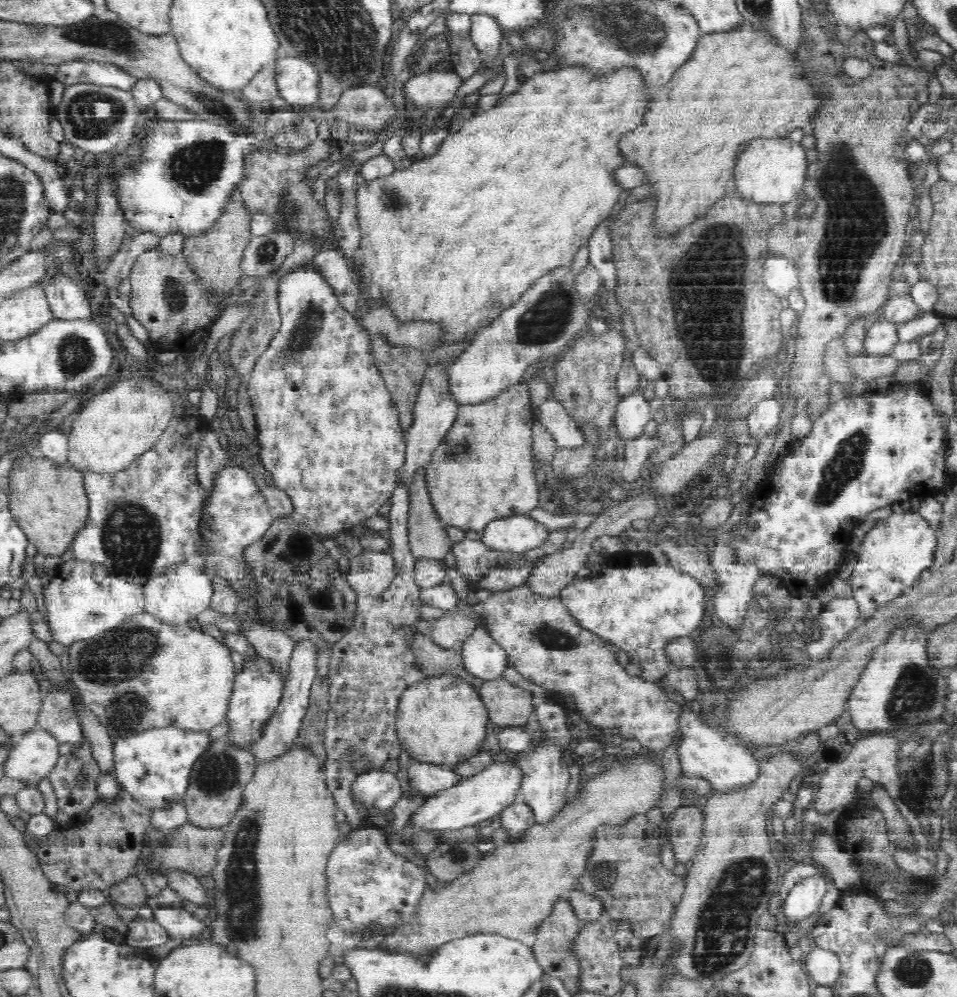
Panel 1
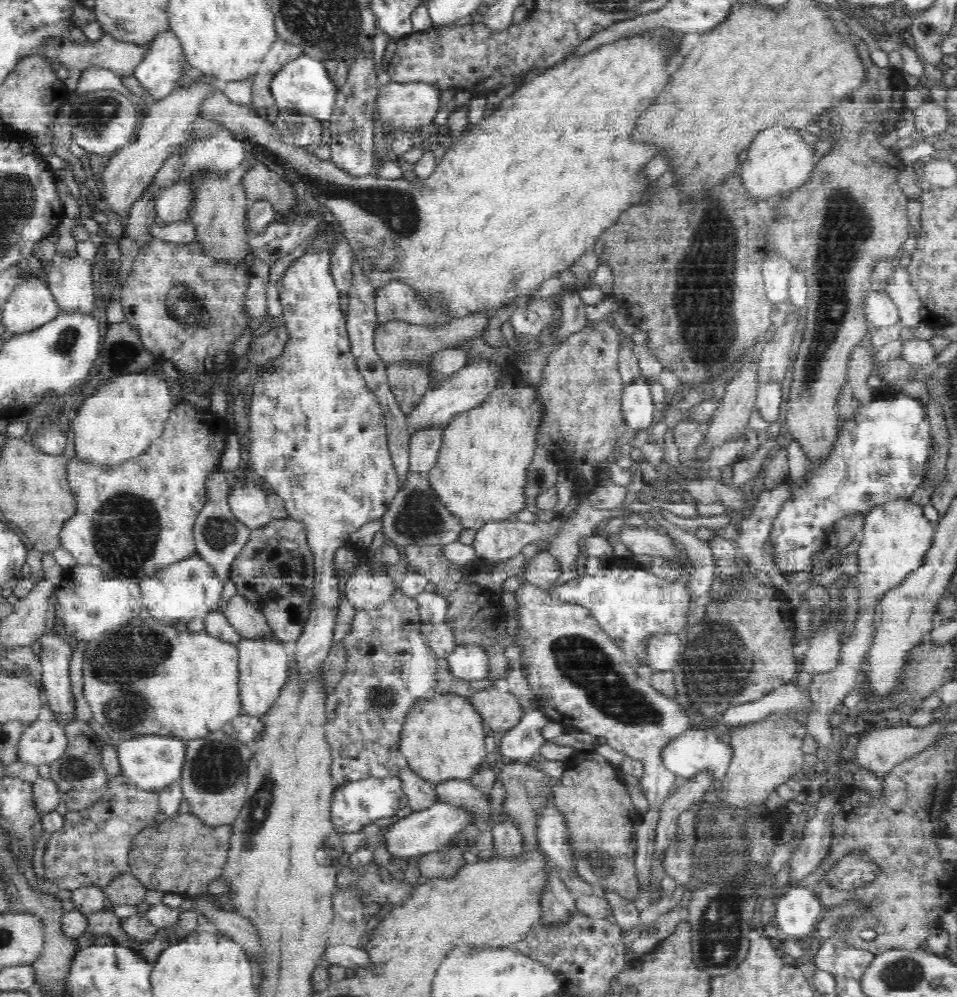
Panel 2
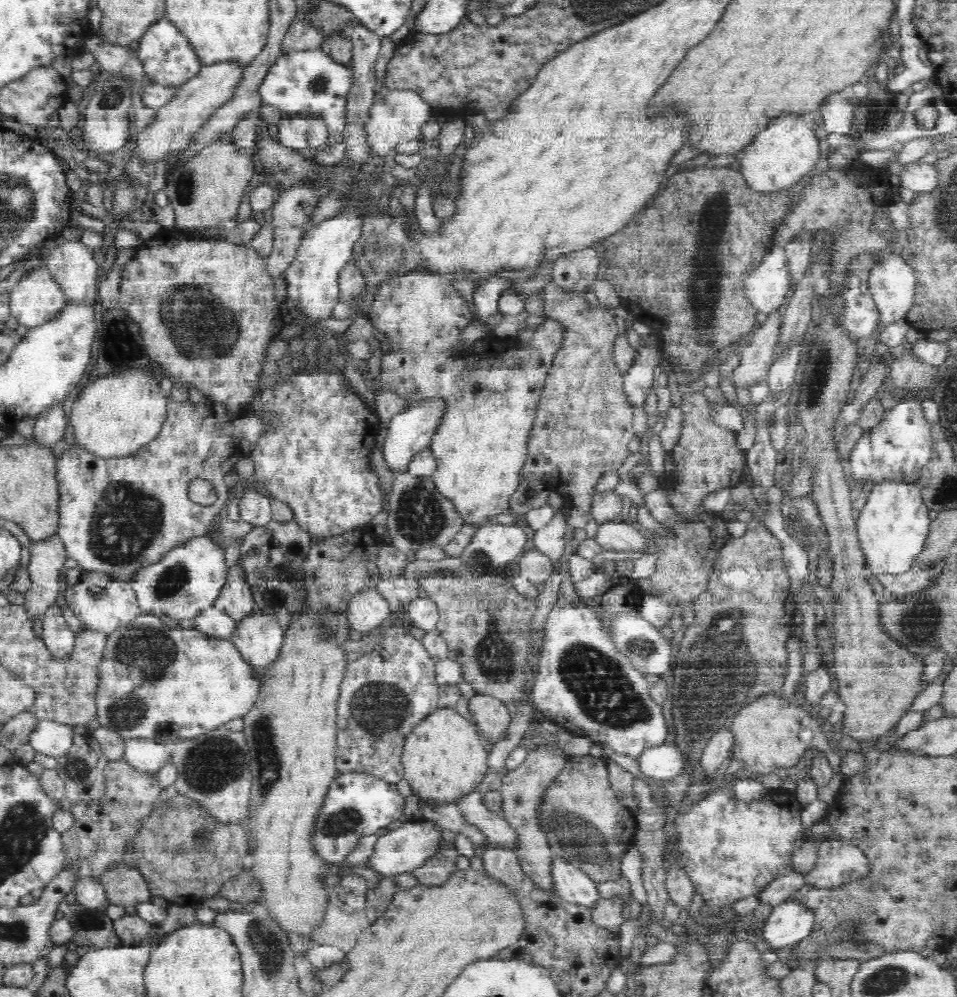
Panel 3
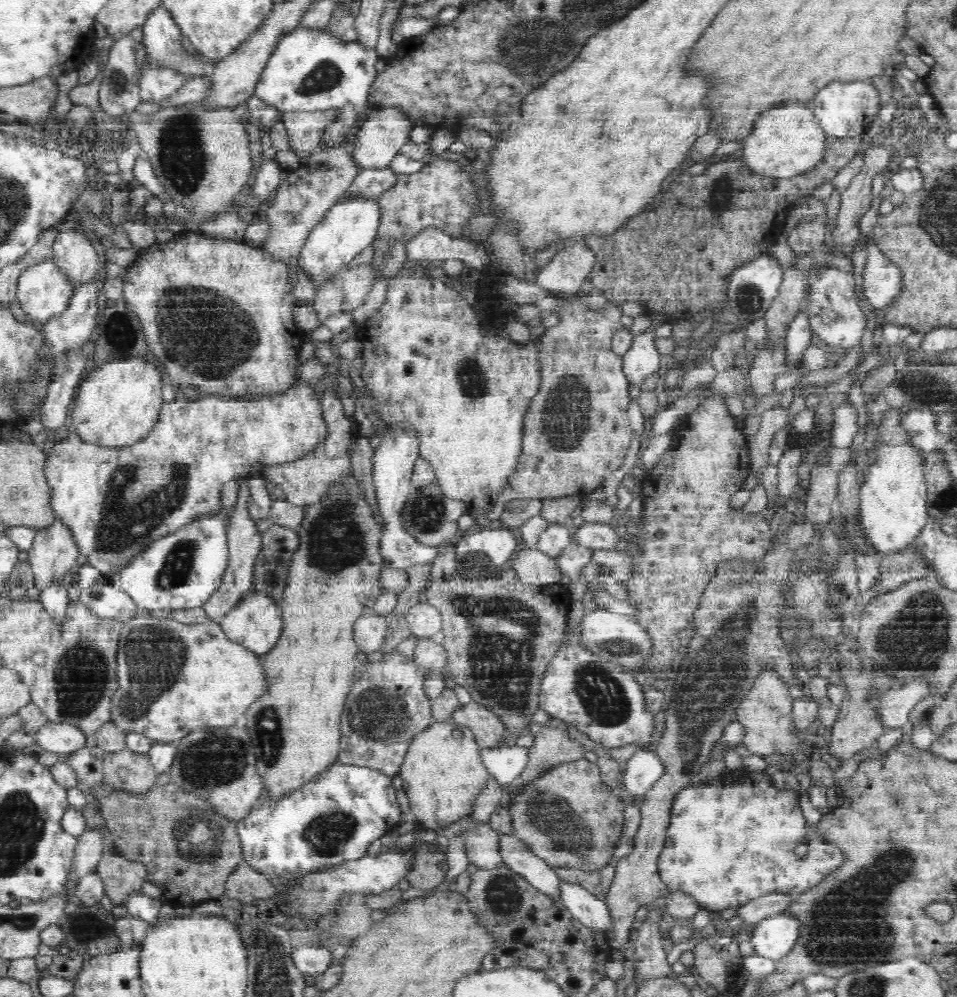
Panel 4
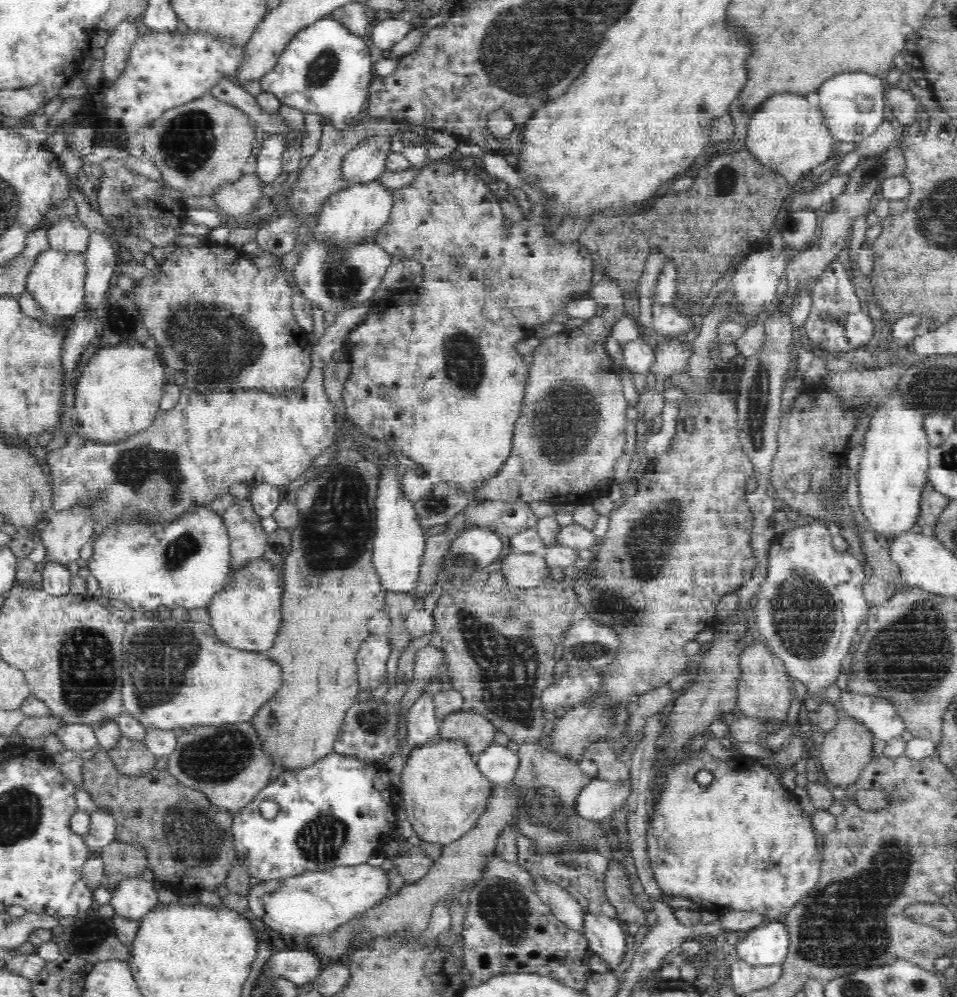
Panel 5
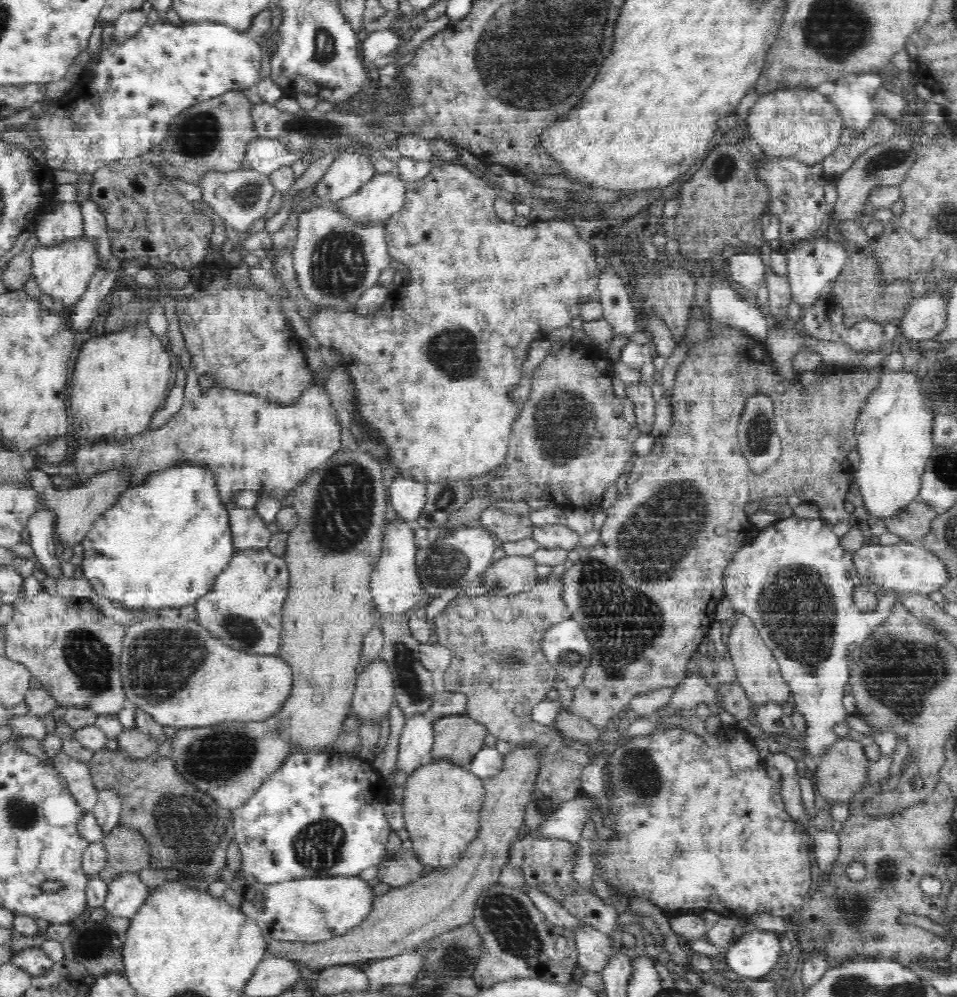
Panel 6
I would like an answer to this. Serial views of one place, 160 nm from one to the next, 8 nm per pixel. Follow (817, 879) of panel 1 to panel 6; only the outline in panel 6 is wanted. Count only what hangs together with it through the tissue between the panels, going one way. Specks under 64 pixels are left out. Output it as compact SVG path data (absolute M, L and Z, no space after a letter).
M773 931L745 932L729 943L726 965L745 981L764 977L780 960L781 940L782 935Z

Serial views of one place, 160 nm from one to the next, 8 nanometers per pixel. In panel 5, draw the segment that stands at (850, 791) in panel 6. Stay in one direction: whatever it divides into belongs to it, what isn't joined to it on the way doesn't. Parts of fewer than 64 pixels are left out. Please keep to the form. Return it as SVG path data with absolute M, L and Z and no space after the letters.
M851 717L840 718L837 728L823 735L818 759L830 788L838 786L846 789L856 782L863 766L873 758L875 741L873 734Z

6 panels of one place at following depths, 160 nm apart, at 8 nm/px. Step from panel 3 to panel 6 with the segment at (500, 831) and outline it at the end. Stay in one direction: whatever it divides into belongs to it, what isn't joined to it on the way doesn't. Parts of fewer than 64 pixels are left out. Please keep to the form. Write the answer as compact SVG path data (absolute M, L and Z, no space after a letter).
M581 922L581 928L574 933L578 950L578 965L585 971L601 973L611 957L618 952L612 940L605 933L592 929Z

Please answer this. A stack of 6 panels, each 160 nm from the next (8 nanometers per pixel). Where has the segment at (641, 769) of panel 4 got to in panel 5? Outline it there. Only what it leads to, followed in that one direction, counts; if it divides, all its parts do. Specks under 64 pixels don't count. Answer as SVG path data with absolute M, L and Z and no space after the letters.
M592 779L577 796L576 811L585 820L604 821L612 811L624 808L631 791L631 780L608 782Z

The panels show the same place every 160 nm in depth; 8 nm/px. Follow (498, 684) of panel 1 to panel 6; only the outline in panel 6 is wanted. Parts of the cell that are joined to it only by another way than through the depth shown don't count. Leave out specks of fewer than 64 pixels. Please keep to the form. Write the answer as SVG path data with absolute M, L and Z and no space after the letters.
M466 714L448 715L433 722L434 740L433 747L428 754L429 761L434 761L440 757L448 757L450 762L462 766L468 766L469 762L485 744L484 738L489 733L486 726Z

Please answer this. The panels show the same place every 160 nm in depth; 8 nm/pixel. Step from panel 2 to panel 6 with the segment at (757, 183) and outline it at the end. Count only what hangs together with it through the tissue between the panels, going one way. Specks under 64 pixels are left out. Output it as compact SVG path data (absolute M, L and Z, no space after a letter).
M814 89L798 90L798 92L778 92L778 96L764 96L760 98L747 116L747 140L758 151L769 158L796 159L800 163L813 165L821 163L829 154L832 154L840 144L844 121L840 111L834 107L830 98L819 94Z

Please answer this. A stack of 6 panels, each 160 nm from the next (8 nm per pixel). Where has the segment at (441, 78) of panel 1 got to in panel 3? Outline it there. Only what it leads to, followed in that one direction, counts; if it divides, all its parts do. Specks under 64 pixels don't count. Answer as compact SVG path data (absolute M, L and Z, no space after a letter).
M385 82L376 92L375 102L370 111L367 122L369 143L372 145L376 157L383 159L394 149L396 144L405 140L422 140L422 126L436 118L435 107L414 89L388 89Z

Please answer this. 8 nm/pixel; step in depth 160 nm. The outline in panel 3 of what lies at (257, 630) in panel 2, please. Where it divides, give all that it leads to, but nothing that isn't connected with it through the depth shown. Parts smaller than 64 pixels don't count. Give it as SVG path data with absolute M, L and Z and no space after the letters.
M238 564L232 567L228 574L228 582L222 589L215 607L224 611L237 623L241 623L244 619L249 618L250 615L254 615L257 608L250 594L248 584L241 576L241 569Z

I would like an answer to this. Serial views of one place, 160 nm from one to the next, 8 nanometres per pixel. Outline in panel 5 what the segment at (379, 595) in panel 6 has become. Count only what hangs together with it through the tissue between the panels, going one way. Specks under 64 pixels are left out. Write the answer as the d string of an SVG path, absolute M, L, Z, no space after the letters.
M396 470L384 472L376 500L376 540L374 540L374 568L387 592L408 592L417 587L420 566L425 551L426 535L418 522L414 504L406 497Z

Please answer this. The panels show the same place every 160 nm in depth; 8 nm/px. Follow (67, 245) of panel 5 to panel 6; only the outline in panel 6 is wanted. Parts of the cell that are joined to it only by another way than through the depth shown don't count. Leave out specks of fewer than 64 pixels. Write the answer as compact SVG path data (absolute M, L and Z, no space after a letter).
M59 202L35 225L33 233L44 246L80 239L84 235L80 203Z

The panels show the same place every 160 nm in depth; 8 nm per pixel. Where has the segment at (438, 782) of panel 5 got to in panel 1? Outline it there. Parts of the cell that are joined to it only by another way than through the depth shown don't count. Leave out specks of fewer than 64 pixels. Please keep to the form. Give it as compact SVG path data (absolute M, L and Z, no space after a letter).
M452 672L423 674L402 690L395 730L401 747L416 760L449 766L478 752L490 720L486 705L465 677Z

